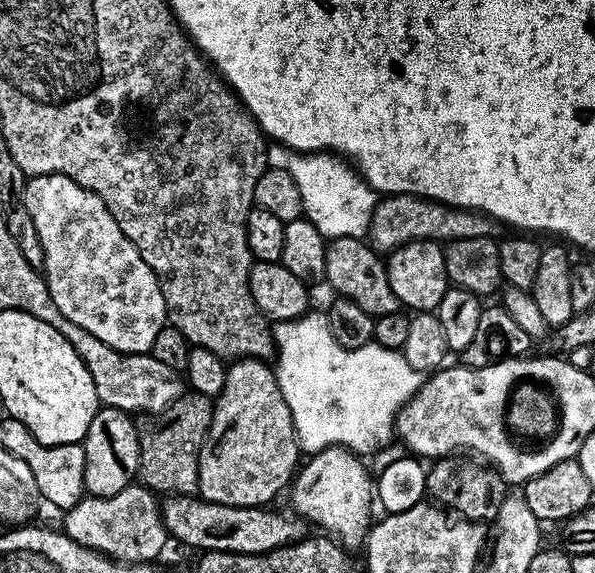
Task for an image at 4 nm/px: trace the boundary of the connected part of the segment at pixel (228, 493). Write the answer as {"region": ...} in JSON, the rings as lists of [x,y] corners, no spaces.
{"region":[[[249,356],[239,357],[227,365],[222,391],[212,402],[214,411],[210,421],[210,431],[206,433],[206,438],[202,441],[202,451],[198,453],[197,493],[208,502],[225,506],[262,508],[273,503],[270,501],[282,489],[285,491],[291,485],[292,475],[299,465],[298,433],[294,427],[292,412],[278,387],[277,373],[271,367],[269,370],[266,365],[263,359]]]}

